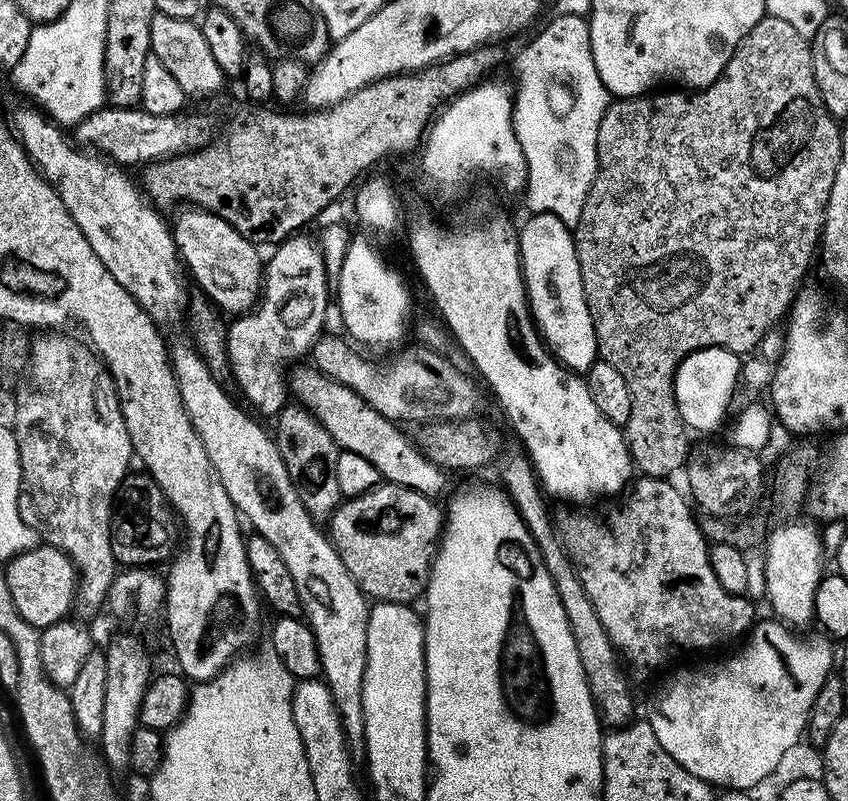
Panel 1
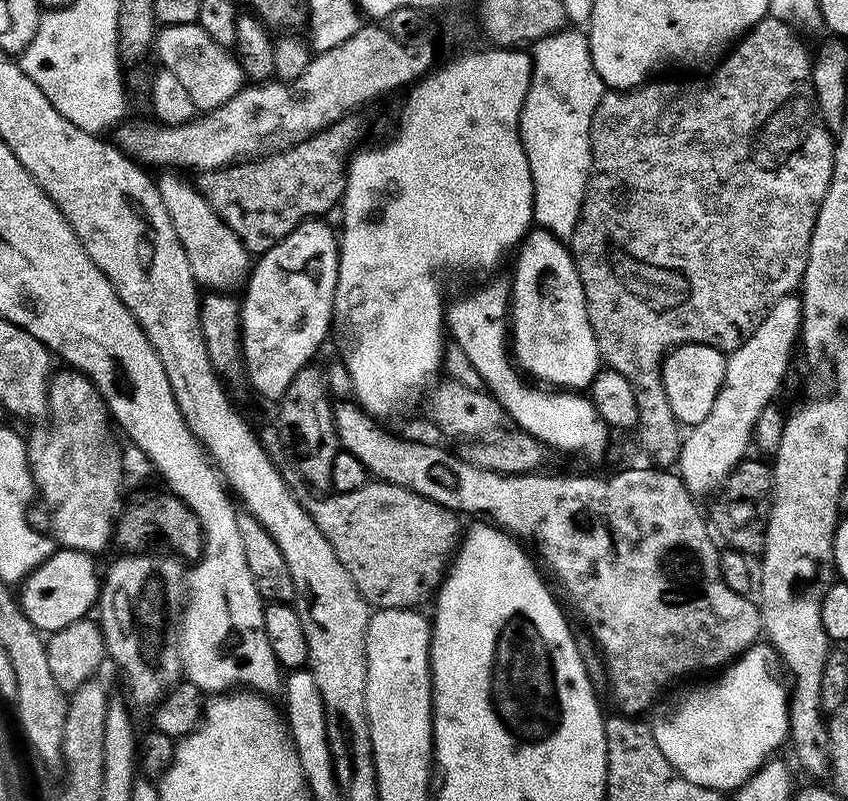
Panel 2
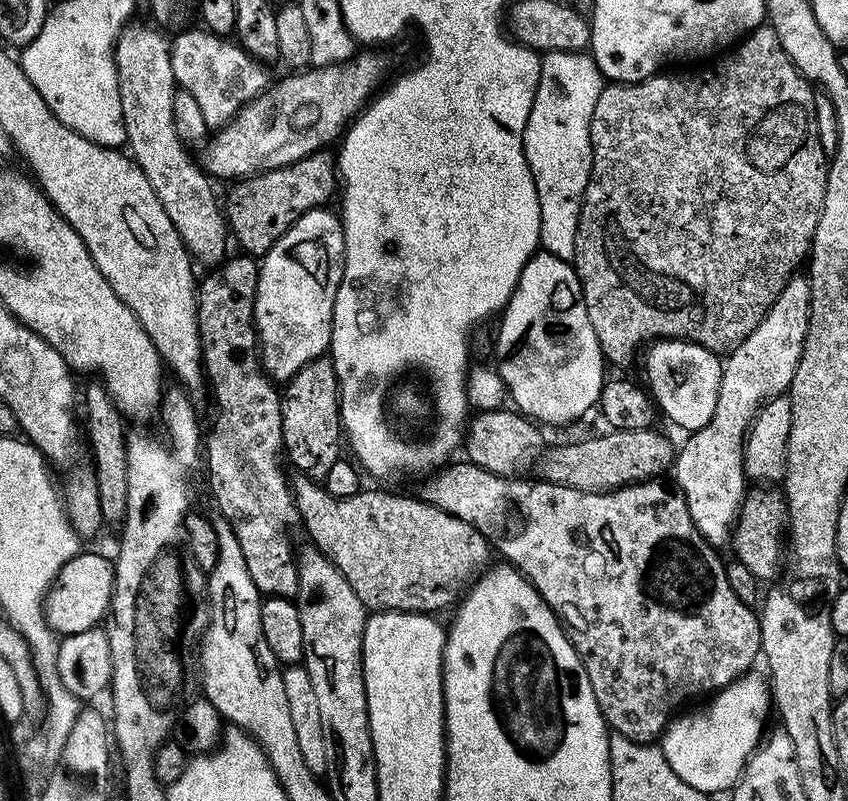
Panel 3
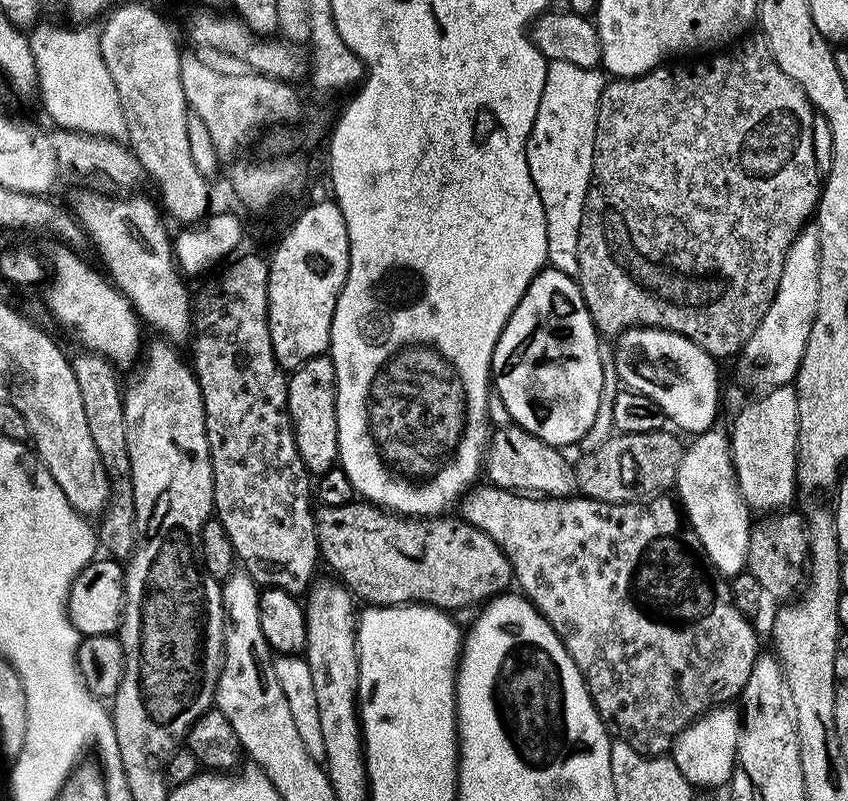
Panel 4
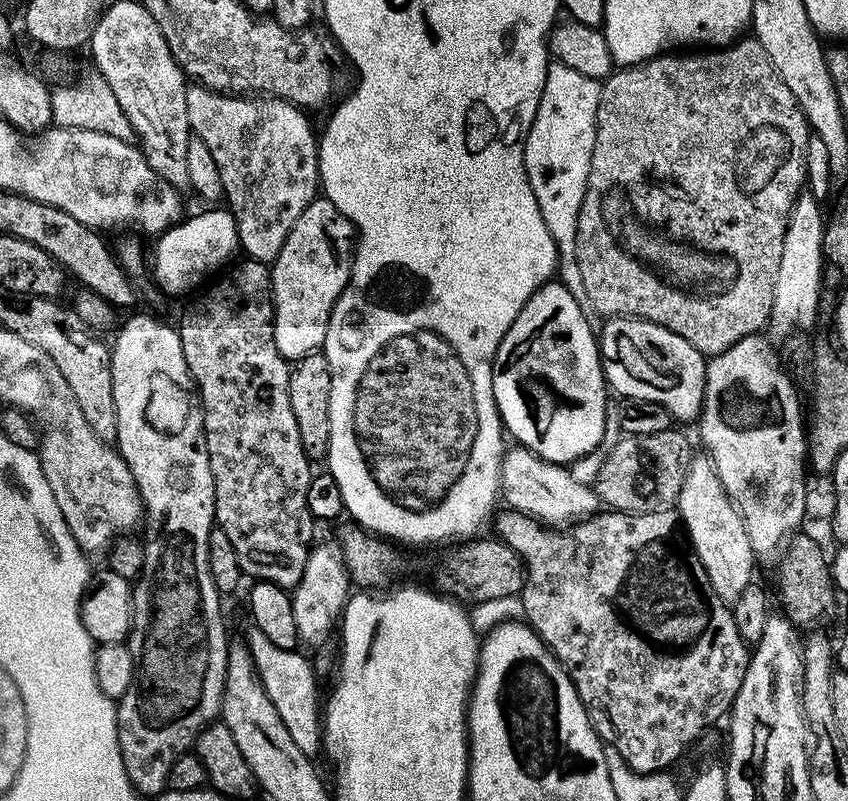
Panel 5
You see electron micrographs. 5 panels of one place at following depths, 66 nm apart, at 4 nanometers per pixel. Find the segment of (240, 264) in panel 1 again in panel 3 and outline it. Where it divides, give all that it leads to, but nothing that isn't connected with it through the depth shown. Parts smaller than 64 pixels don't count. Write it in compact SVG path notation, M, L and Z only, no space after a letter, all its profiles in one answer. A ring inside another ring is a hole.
M135 24L125 27L116 38L118 98L122 102L127 147L132 147L130 152L136 165L150 178L150 186L154 186L158 202L162 202L166 214L170 214L170 222L174 222L189 256L197 265L219 265L230 252L230 229L221 205L220 208L216 205L213 181L184 149L187 148L185 141L176 129L174 98L178 85L174 66L170 66L169 37L159 27Z

